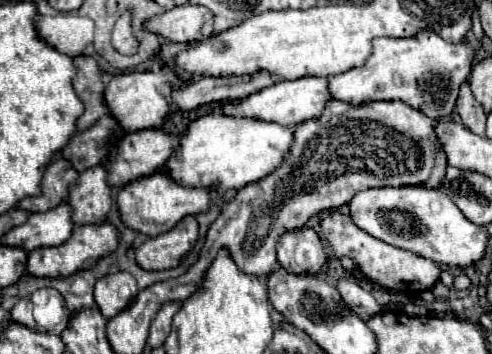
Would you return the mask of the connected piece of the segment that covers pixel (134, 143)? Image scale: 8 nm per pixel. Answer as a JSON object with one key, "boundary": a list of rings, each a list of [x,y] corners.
{"boundary":[[[144,129],[144,131],[136,131],[136,133],[126,133],[124,139],[118,141],[118,147],[112,155],[110,161],[104,163],[104,167],[108,169],[108,183],[110,185],[126,185],[130,181],[136,181],[140,177],[152,175],[154,171],[162,171],[170,159],[170,155],[174,153],[174,147],[178,145],[178,135],[168,135],[162,129]]]}

